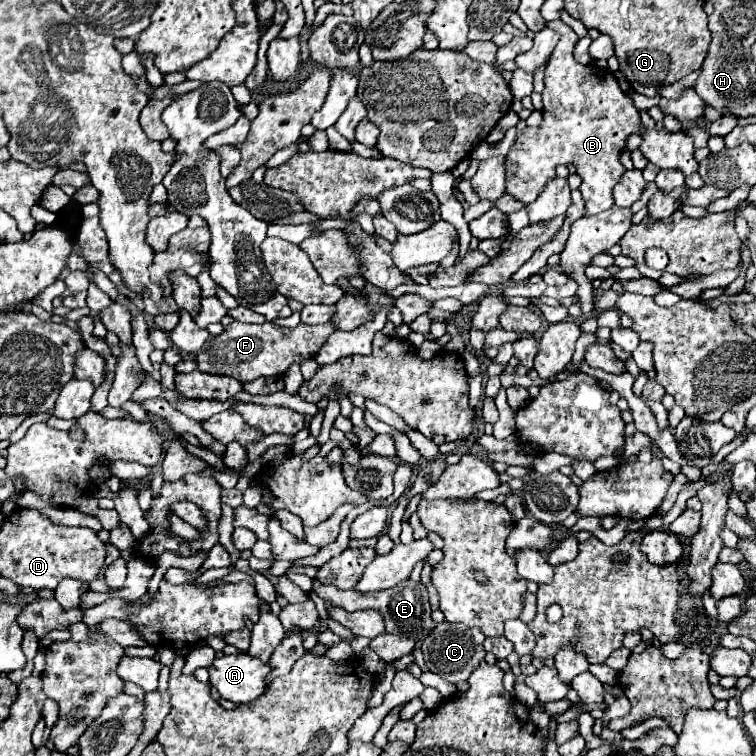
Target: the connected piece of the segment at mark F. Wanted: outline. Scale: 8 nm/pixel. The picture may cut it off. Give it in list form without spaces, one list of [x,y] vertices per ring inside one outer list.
[[[234,321],[230,323],[222,335],[210,339],[204,349],[196,355],[198,369],[218,375],[232,375],[242,383],[254,381],[258,377],[278,377],[282,375],[290,363],[298,363],[300,357],[314,357],[316,351],[322,347],[324,339],[334,331],[330,323],[324,325],[304,325],[300,323],[292,329],[290,335],[282,335],[272,323],[264,325],[248,325]]]

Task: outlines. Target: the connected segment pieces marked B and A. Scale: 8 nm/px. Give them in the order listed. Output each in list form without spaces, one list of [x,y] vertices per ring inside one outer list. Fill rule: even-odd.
[[[550,21],[548,27],[560,33],[560,41],[544,69],[544,121],[538,131],[518,133],[518,143],[506,157],[510,161],[506,193],[522,203],[532,203],[556,177],[556,167],[572,163],[582,177],[580,193],[586,201],[584,215],[588,217],[614,205],[612,189],[624,173],[620,153],[626,139],[640,129],[640,113],[620,89],[612,71],[596,65],[580,65],[574,59],[578,35],[564,21]]]
[[[248,653],[216,657],[208,667],[210,685],[218,689],[222,699],[234,703],[252,703],[266,691],[266,677],[270,665],[260,663]]]

